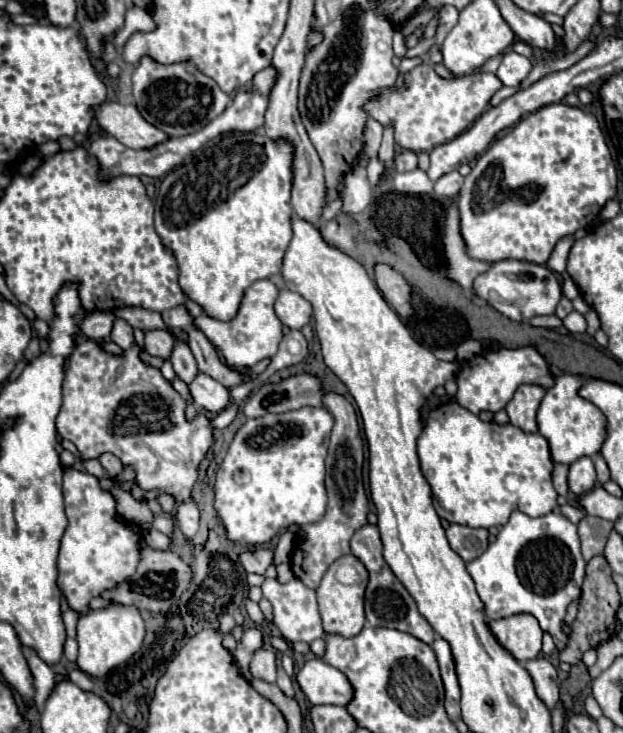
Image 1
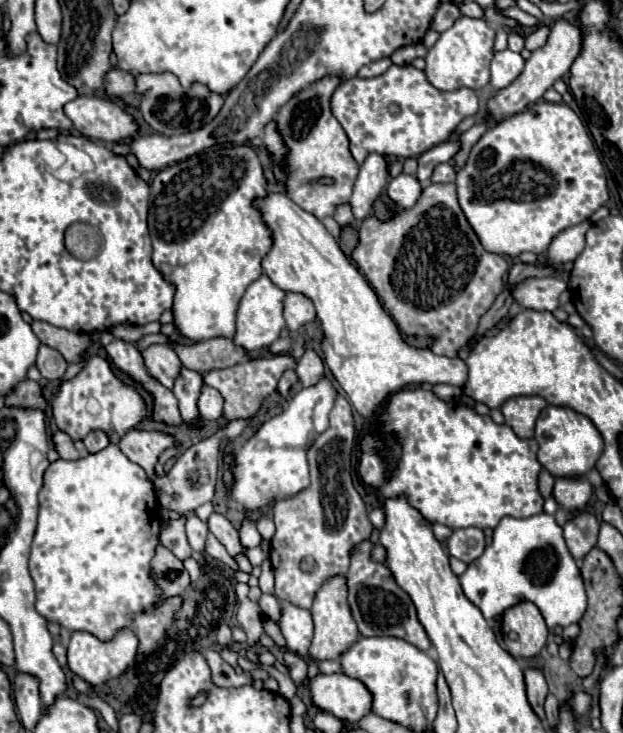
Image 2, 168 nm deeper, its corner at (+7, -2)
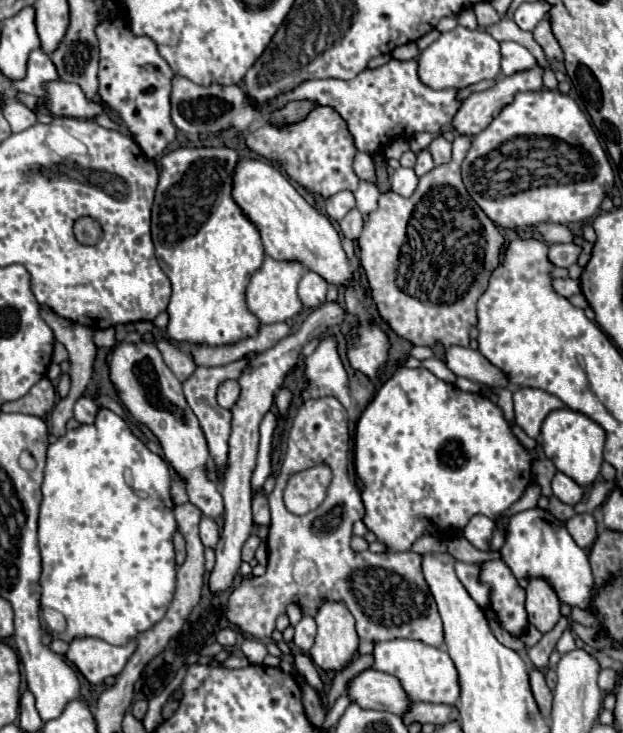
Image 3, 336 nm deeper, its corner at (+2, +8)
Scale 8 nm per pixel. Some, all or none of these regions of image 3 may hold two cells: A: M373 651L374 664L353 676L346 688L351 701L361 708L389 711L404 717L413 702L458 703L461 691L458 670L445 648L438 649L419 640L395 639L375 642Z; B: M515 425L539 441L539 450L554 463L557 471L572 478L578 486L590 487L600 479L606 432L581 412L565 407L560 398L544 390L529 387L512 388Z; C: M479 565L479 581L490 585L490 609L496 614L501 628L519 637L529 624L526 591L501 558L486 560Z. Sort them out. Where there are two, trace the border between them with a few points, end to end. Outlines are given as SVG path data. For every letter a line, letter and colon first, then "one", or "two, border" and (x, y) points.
A: two, border (371, 666), (373, 669), (391, 673), (413, 701)
B: two, border (565, 407), (554, 409), (542, 421), (538, 439)
C: one

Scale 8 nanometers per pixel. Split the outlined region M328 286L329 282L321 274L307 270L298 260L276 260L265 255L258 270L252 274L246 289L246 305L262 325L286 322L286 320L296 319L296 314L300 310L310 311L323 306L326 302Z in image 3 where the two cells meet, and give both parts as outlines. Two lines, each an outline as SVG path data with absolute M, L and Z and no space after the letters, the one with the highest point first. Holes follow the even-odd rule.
M265 255L264 261L254 271L250 283L246 289L246 305L258 320L265 324L275 324L286 322L286 320L296 319L296 314L304 312L304 307L298 296L298 284L307 269L298 260L276 260Z
M307 270L302 276L297 292L302 302L304 310L319 308L326 302L326 291L328 291L329 282L321 274L313 270Z

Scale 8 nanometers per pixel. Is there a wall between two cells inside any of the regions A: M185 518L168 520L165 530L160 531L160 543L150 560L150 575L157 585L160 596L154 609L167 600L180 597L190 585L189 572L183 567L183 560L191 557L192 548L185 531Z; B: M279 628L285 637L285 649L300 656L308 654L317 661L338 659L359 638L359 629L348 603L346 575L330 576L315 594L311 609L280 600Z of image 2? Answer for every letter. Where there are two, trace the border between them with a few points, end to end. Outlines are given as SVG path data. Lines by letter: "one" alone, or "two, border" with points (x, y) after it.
A: two, border (159, 543), (170, 549), (182, 560)
B: two, border (310, 609), (313, 622), (313, 636), (308, 647), (308, 653)

